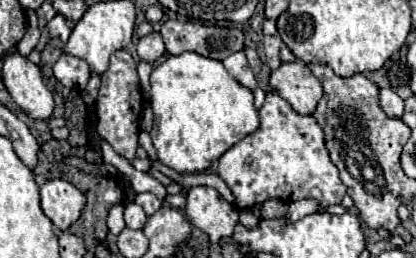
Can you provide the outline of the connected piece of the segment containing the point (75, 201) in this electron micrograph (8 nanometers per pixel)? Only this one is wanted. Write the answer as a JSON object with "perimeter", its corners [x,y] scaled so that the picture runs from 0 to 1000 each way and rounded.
{"perimeter":[[[118,698],[99,721],[99,806],[142,891],[185,860],[200,798],[204,760],[156,698]]]}

